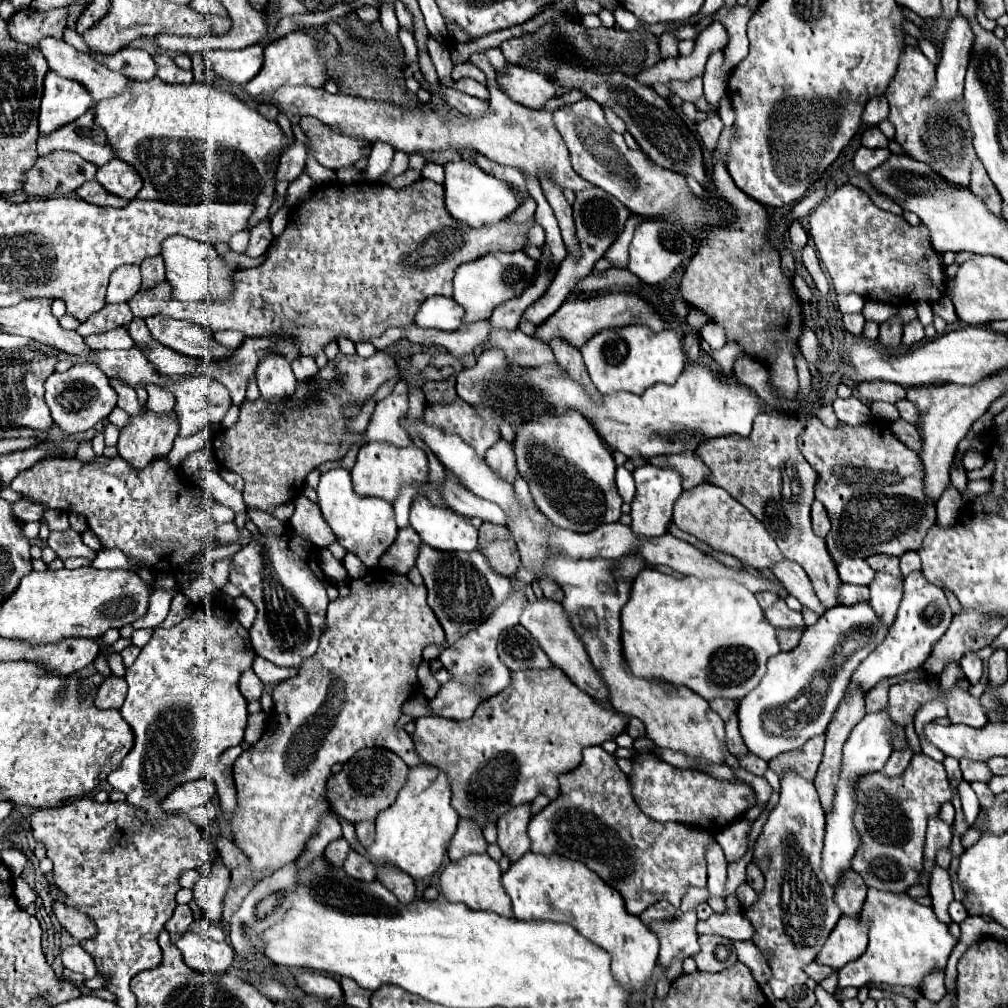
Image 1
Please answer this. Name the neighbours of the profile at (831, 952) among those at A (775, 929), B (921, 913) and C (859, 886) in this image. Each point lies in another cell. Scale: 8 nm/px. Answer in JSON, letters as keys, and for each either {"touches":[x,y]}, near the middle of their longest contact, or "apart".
{"A":{"touches":[827,937]},"B":{"touches":[866,946]},"C":{"touches":[850,918]}}

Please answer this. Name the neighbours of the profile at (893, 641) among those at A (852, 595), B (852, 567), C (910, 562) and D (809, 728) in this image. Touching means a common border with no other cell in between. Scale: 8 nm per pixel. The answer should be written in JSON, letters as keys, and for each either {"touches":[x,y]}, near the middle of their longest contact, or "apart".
{"A":"apart","B":"apart","C":{"touches":[912,572]},"D":{"touches":[867,657]}}

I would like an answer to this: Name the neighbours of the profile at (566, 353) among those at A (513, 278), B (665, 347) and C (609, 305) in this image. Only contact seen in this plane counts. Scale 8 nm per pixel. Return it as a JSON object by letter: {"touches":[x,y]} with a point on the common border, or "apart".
{"A":"apart","B":{"touches":[588,372]},"C":{"touches":[567,340]}}

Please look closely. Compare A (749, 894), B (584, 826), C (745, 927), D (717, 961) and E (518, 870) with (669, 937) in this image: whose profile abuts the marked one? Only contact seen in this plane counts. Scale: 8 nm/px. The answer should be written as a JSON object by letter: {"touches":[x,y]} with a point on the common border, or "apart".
{"A":"apart","B":{"touches":[670,901]},"C":{"touches":[696,928]},"D":{"touches":[699,946]},"E":{"touches":[653,934]}}

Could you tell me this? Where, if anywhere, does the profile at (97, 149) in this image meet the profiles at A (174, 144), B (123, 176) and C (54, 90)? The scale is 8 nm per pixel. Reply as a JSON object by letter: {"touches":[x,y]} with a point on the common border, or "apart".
{"A":{"touches":[102,132]},"B":{"touches":[107,161]},"C":{"touches":[66,123]}}

